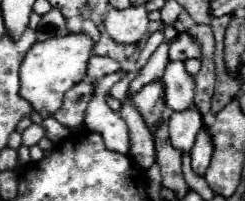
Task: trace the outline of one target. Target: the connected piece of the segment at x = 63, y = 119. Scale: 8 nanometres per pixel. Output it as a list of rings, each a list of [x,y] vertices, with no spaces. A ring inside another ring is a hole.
[[[79,82],[77,86],[73,86],[73,90],[67,90],[63,98],[63,106],[61,110],[57,110],[57,114],[53,114],[53,118],[67,128],[81,126],[83,114],[91,96],[93,96],[93,84]]]

